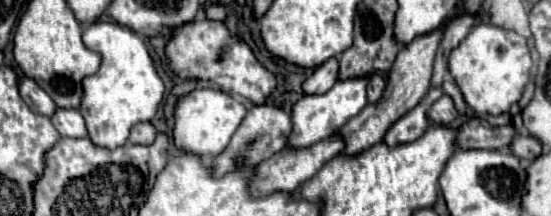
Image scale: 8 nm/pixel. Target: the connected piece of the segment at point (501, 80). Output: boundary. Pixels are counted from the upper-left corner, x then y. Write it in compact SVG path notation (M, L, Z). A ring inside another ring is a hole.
M492 23L474 25L468 37L450 53L448 61L448 69L456 79L456 85L462 89L466 103L478 115L500 115L510 111L510 107L522 97L530 79L530 67L532 55L526 37Z

